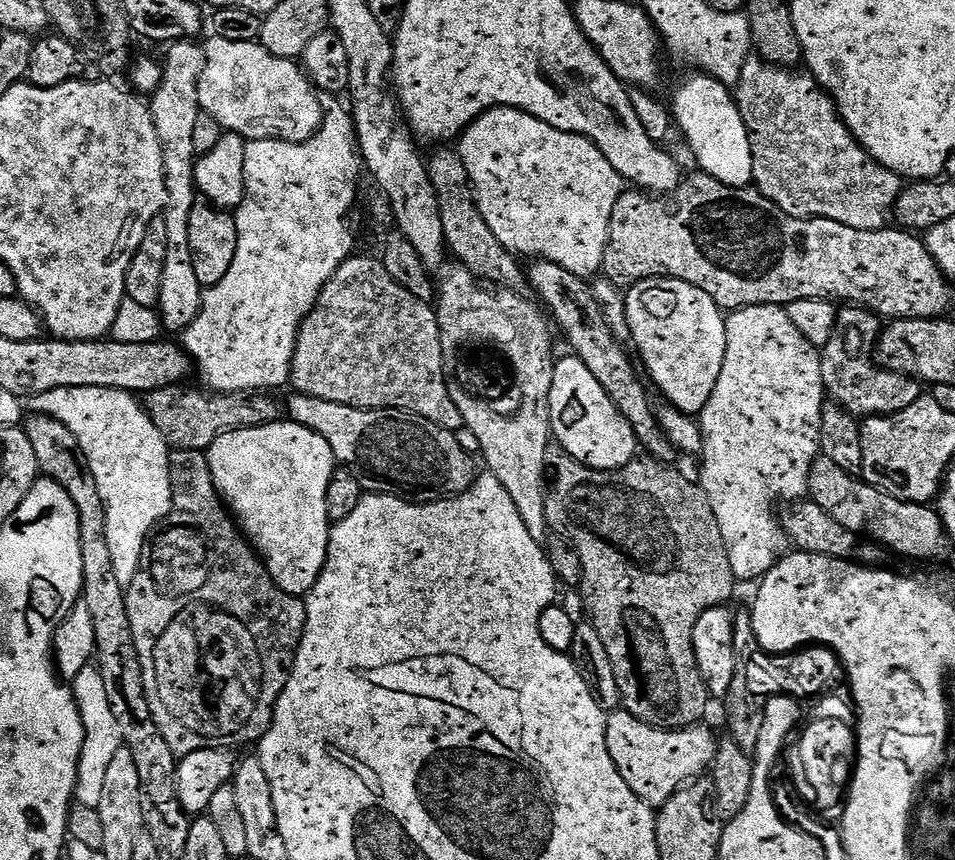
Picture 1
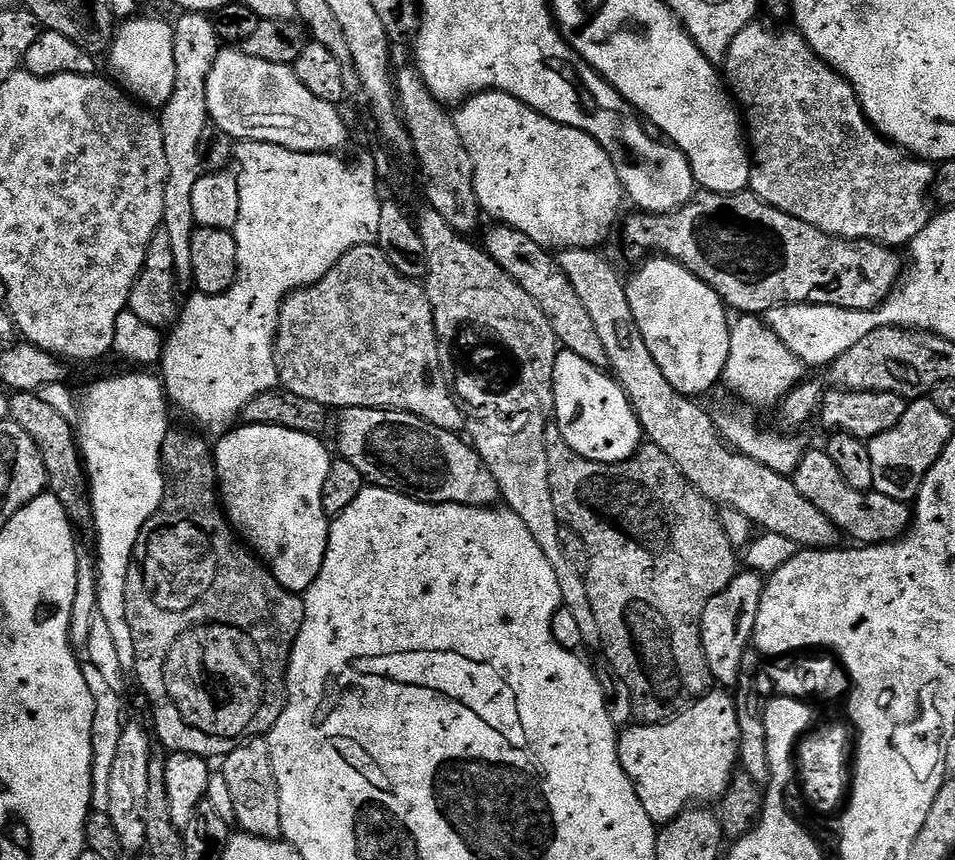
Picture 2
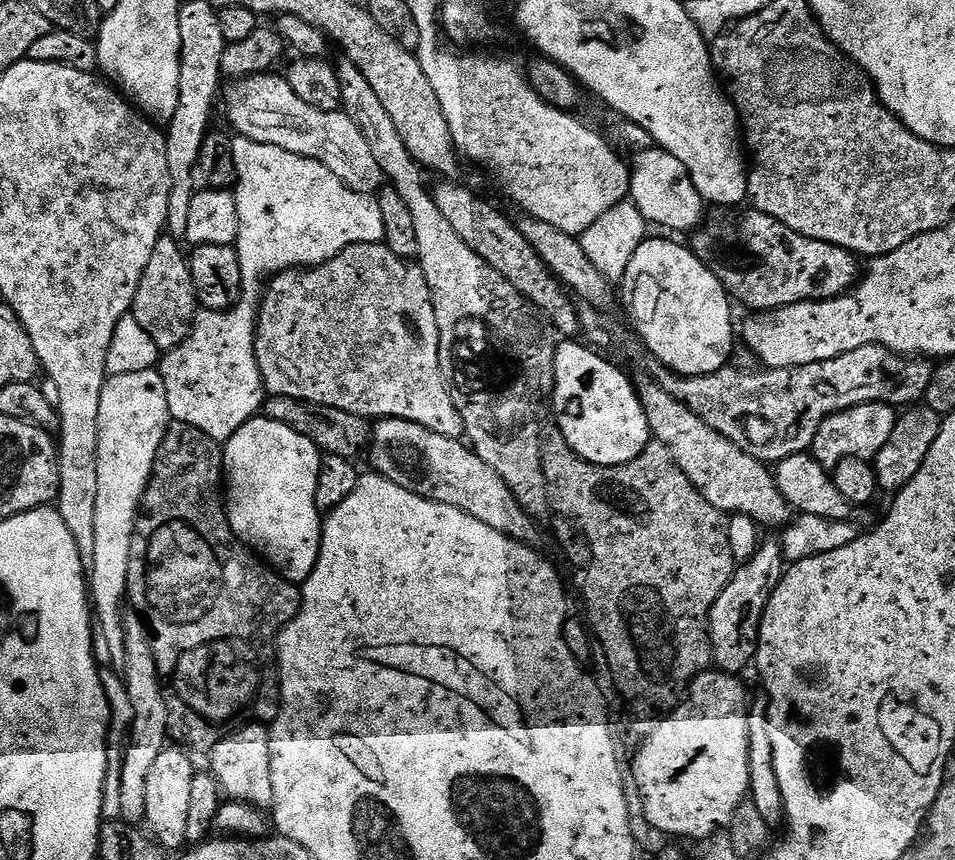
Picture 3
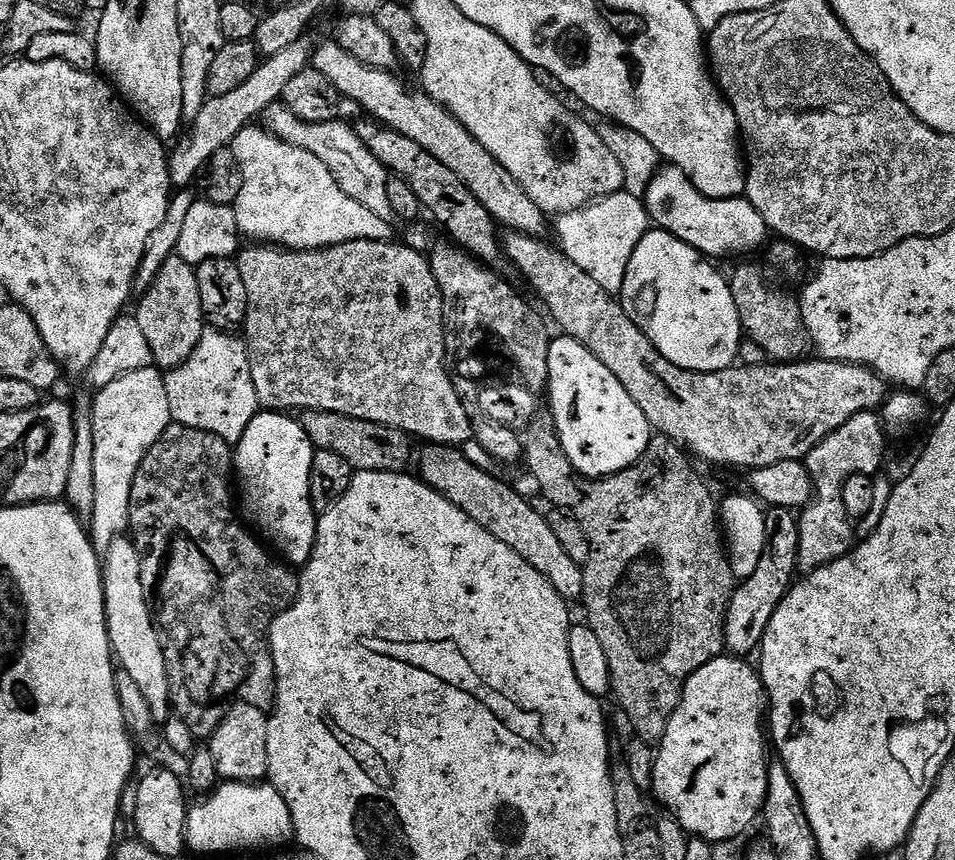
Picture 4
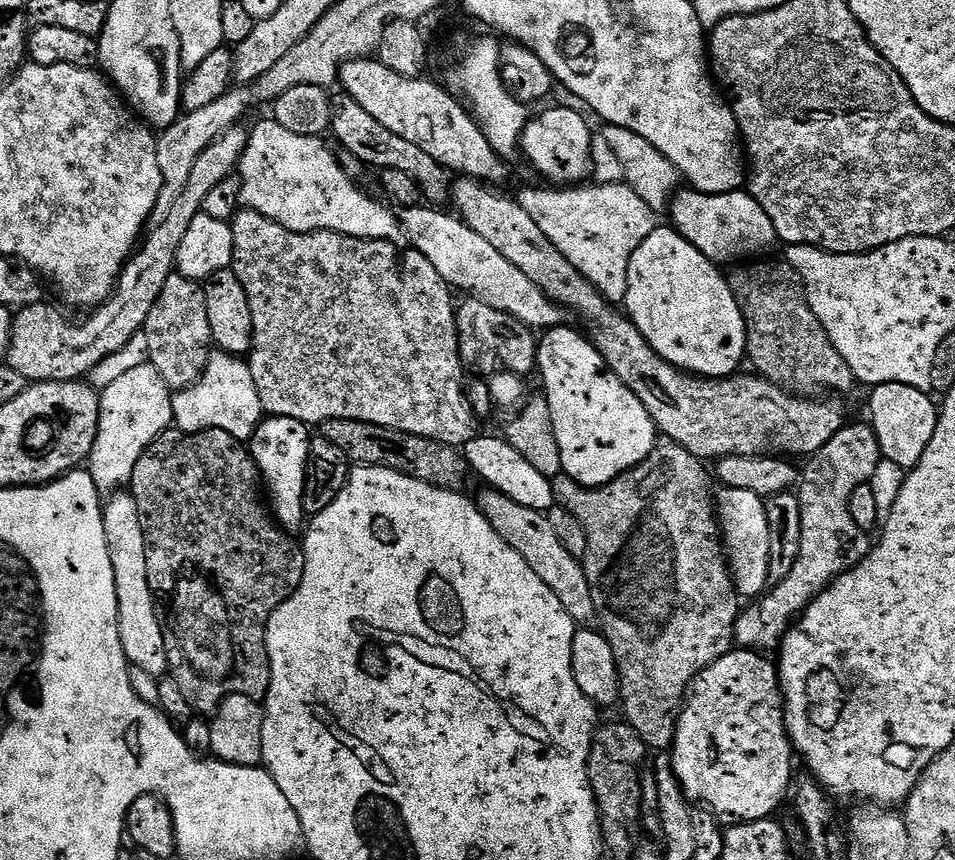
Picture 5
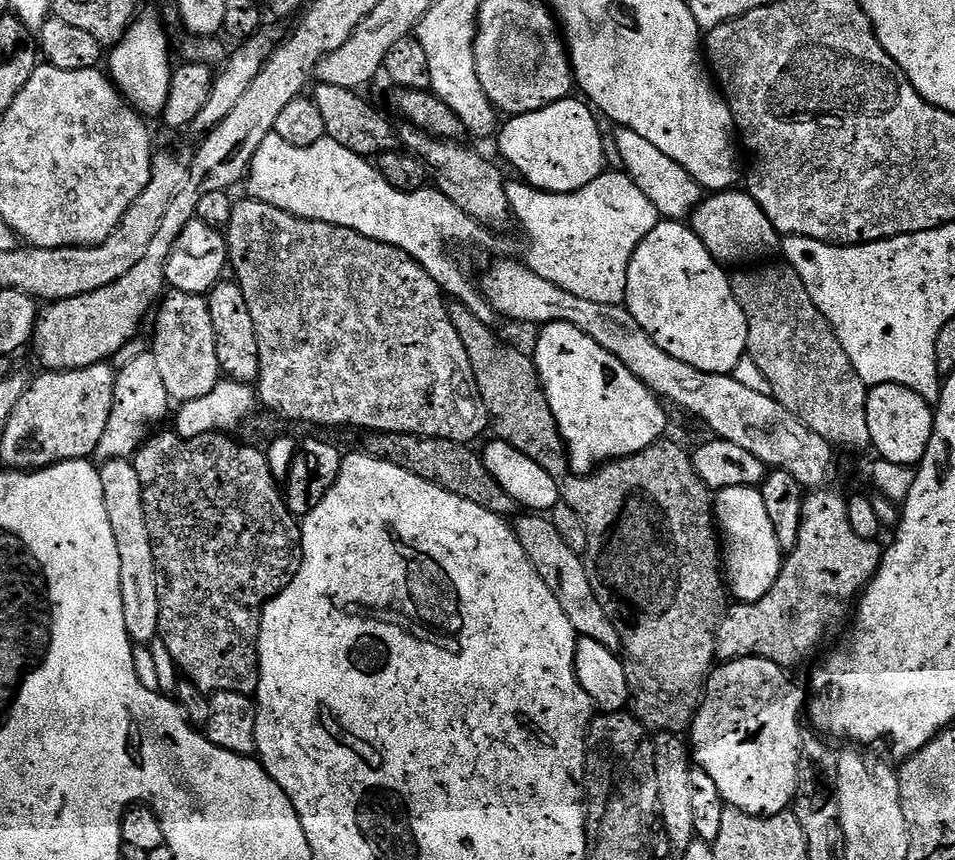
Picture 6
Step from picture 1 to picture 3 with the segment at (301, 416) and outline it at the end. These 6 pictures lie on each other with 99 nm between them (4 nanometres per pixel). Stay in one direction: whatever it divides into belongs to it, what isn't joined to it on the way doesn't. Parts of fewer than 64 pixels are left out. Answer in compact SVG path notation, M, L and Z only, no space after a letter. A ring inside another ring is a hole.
M378 420L370 432L370 453L375 475L384 476L390 482L402 486L402 490L410 490L418 494L423 500L437 500L439 504L454 506L470 518L478 518L478 522L486 522L498 534L506 534L515 540L521 540L529 546L539 545L540 528L531 514L527 513L518 500L514 498L510 487L494 471L491 464L487 464L473 451L463 439L446 438L442 434L434 434L434 430L426 430L426 426L418 426L418 422L405 420Z

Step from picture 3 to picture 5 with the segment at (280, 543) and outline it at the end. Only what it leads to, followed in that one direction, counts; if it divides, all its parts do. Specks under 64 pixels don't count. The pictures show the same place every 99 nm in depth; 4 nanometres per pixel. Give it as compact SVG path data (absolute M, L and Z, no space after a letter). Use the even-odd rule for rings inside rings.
M268 416L261 419L250 441L250 451L256 468L260 472L263 487L266 489L270 511L277 525L289 534L296 534L296 531L299 533L306 524L302 506L302 490L304 489L304 471L308 465L309 439L309 425L298 422L294 418Z

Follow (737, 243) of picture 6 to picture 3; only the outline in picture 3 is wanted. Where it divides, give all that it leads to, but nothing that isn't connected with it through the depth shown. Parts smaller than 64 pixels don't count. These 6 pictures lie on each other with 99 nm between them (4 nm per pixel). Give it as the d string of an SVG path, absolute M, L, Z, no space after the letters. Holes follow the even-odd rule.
M658 147L637 151L630 160L631 203L638 206L649 225L669 228L672 232L691 233L700 227L706 216L706 202L698 194L686 166L674 158L674 154Z

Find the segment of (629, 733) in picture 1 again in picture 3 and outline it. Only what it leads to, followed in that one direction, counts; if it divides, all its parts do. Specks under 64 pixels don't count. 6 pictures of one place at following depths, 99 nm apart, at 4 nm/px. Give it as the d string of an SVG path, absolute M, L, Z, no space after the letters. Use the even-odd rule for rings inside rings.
M709 670L691 681L686 699L669 716L663 717L644 740L632 760L630 775L637 780L645 802L645 816L650 825L665 838L685 836L688 840L707 842L719 832L728 832L734 814L749 799L750 791L750 726L748 705L750 692L744 689L739 675Z

